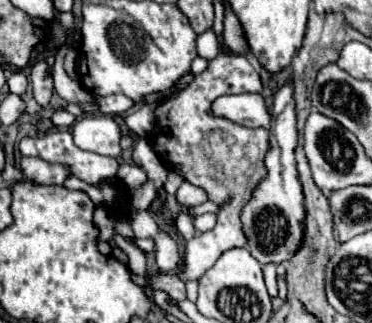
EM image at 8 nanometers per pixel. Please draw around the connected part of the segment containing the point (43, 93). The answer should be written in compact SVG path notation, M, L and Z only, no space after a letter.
M37 61L33 67L31 67L31 85L33 85L33 95L35 95L35 101L45 107L49 105L49 99L53 95L53 73L47 65L47 61Z

